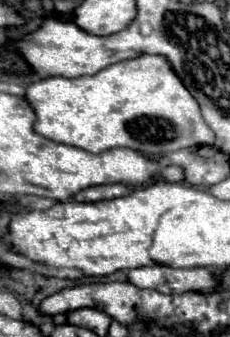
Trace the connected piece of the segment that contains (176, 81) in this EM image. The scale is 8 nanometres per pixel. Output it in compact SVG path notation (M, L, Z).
M141 55L129 61L115 63L91 77L49 77L27 85L25 99L37 115L35 131L55 143L81 147L89 153L101 153L113 147L129 147L143 155L165 155L195 145L213 145L213 131L201 117L201 109L179 75L169 67L163 55Z

